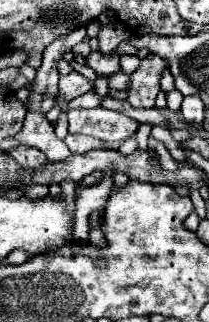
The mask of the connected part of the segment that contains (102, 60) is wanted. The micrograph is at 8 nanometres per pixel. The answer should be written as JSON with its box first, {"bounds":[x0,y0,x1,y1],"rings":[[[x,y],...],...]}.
{"bounds":[86,51,120,75],"rings":[[[92,51],[86,59],[86,65],[90,65],[96,73],[106,73],[106,75],[120,71],[118,55],[104,55],[100,51]]]}

